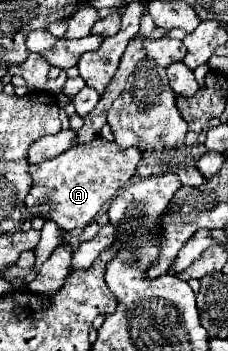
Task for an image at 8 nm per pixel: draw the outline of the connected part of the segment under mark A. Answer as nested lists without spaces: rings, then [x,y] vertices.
[[[96,137],[90,143],[72,147],[70,151],[36,163],[30,167],[30,175],[34,185],[26,195],[26,207],[32,215],[52,219],[64,231],[84,229],[90,225],[96,215],[100,215],[102,207],[112,201],[118,189],[122,189],[132,177],[134,169],[140,161],[138,149],[122,151],[114,141],[106,141],[104,137]]]

